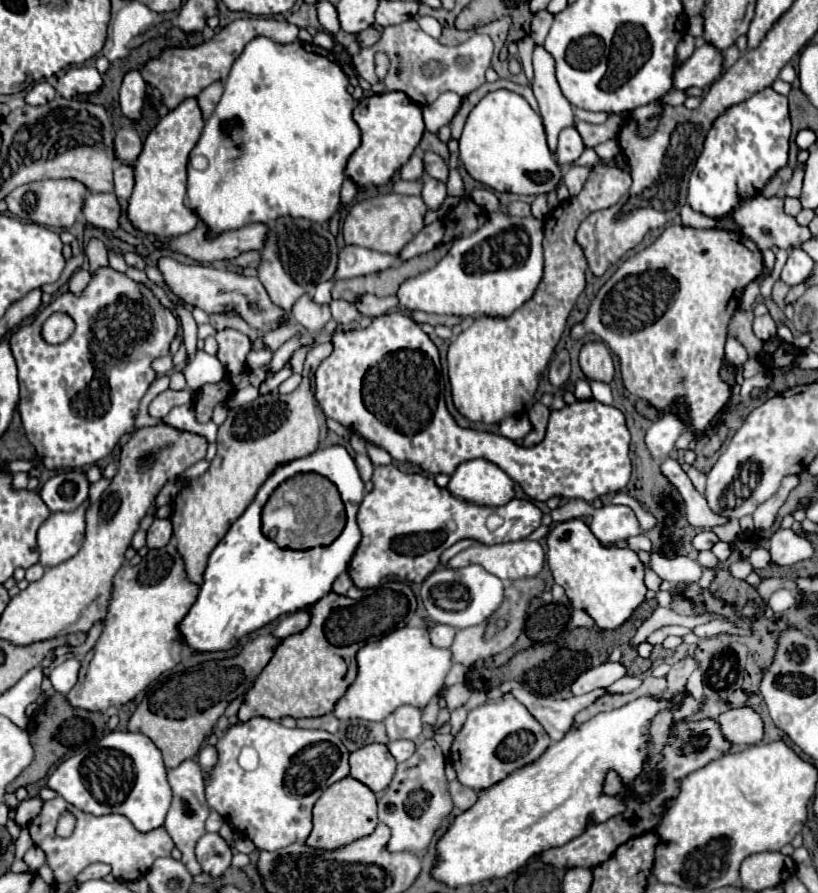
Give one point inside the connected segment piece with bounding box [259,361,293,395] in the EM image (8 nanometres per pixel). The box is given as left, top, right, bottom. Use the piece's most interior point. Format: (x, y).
(272, 382)

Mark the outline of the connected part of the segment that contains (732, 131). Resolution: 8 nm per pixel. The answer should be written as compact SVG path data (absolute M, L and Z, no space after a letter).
M771 87L755 93L753 97L749 97L747 101L727 109L711 127L707 139L705 139L705 147L703 153L699 155L695 169L691 173L689 179L689 205L699 211L705 213L707 217L723 217L727 213L731 213L735 209L735 205L739 205L741 199L749 199L755 197L757 191L761 191L765 187L765 183L771 179L771 175L787 165L787 153L789 153L789 135L791 135L791 121L789 121L789 111L787 111L787 97L781 93L775 93Z

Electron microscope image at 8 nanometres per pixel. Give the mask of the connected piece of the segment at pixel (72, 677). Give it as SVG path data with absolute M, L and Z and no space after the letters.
M73 657L73 659L67 659L67 661L63 661L63 663L59 663L57 667L53 667L51 673L49 673L49 677L51 677L51 683L53 683L55 691L67 695L67 693L73 689L73 685L77 683L79 667L81 667L81 663L79 663L79 659L75 659L75 657Z

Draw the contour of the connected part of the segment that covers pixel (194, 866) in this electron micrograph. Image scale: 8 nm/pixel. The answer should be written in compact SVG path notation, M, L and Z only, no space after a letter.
M193 759L183 761L179 767L169 769L169 785L173 789L173 803L169 807L167 819L165 819L165 829L171 833L175 845L181 849L183 857L181 863L187 867L191 875L199 875L199 863L195 861L195 843L199 841L201 835L205 835L205 819L209 815L209 805L205 801L205 787L203 787L203 773L199 765Z

